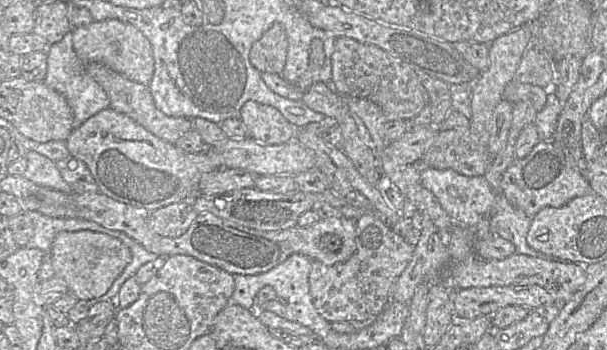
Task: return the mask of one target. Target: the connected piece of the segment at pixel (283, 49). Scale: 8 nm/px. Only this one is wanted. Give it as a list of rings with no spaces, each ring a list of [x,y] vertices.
[[[275,23],[253,44],[249,59],[260,73],[279,74],[286,64],[287,51],[285,29],[282,24]]]

